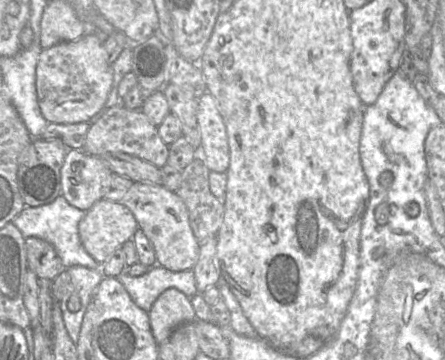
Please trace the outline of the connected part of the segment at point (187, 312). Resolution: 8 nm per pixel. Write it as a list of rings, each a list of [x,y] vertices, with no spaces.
[[[175,288],[162,292],[148,314],[158,344],[165,342],[180,325],[198,320],[190,298]]]

